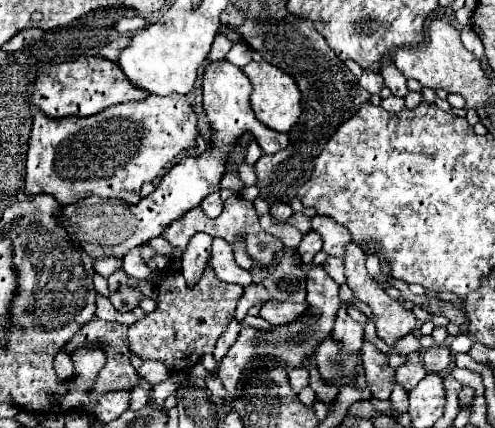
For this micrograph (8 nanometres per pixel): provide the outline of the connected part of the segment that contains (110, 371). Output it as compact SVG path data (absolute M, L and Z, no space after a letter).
M92 320L88 322L68 344L68 352L76 350L76 348L82 348L82 346L96 346L92 340L106 340L106 356L108 356L108 362L106 366L102 368L102 372L98 374L98 382L94 384L92 388L92 394L94 396L100 396L100 394L106 394L110 390L132 390L138 382L138 372L132 368L130 364L130 350L128 350L128 340L126 340L126 330L128 326L126 324L120 324L120 322L108 322L108 320Z

